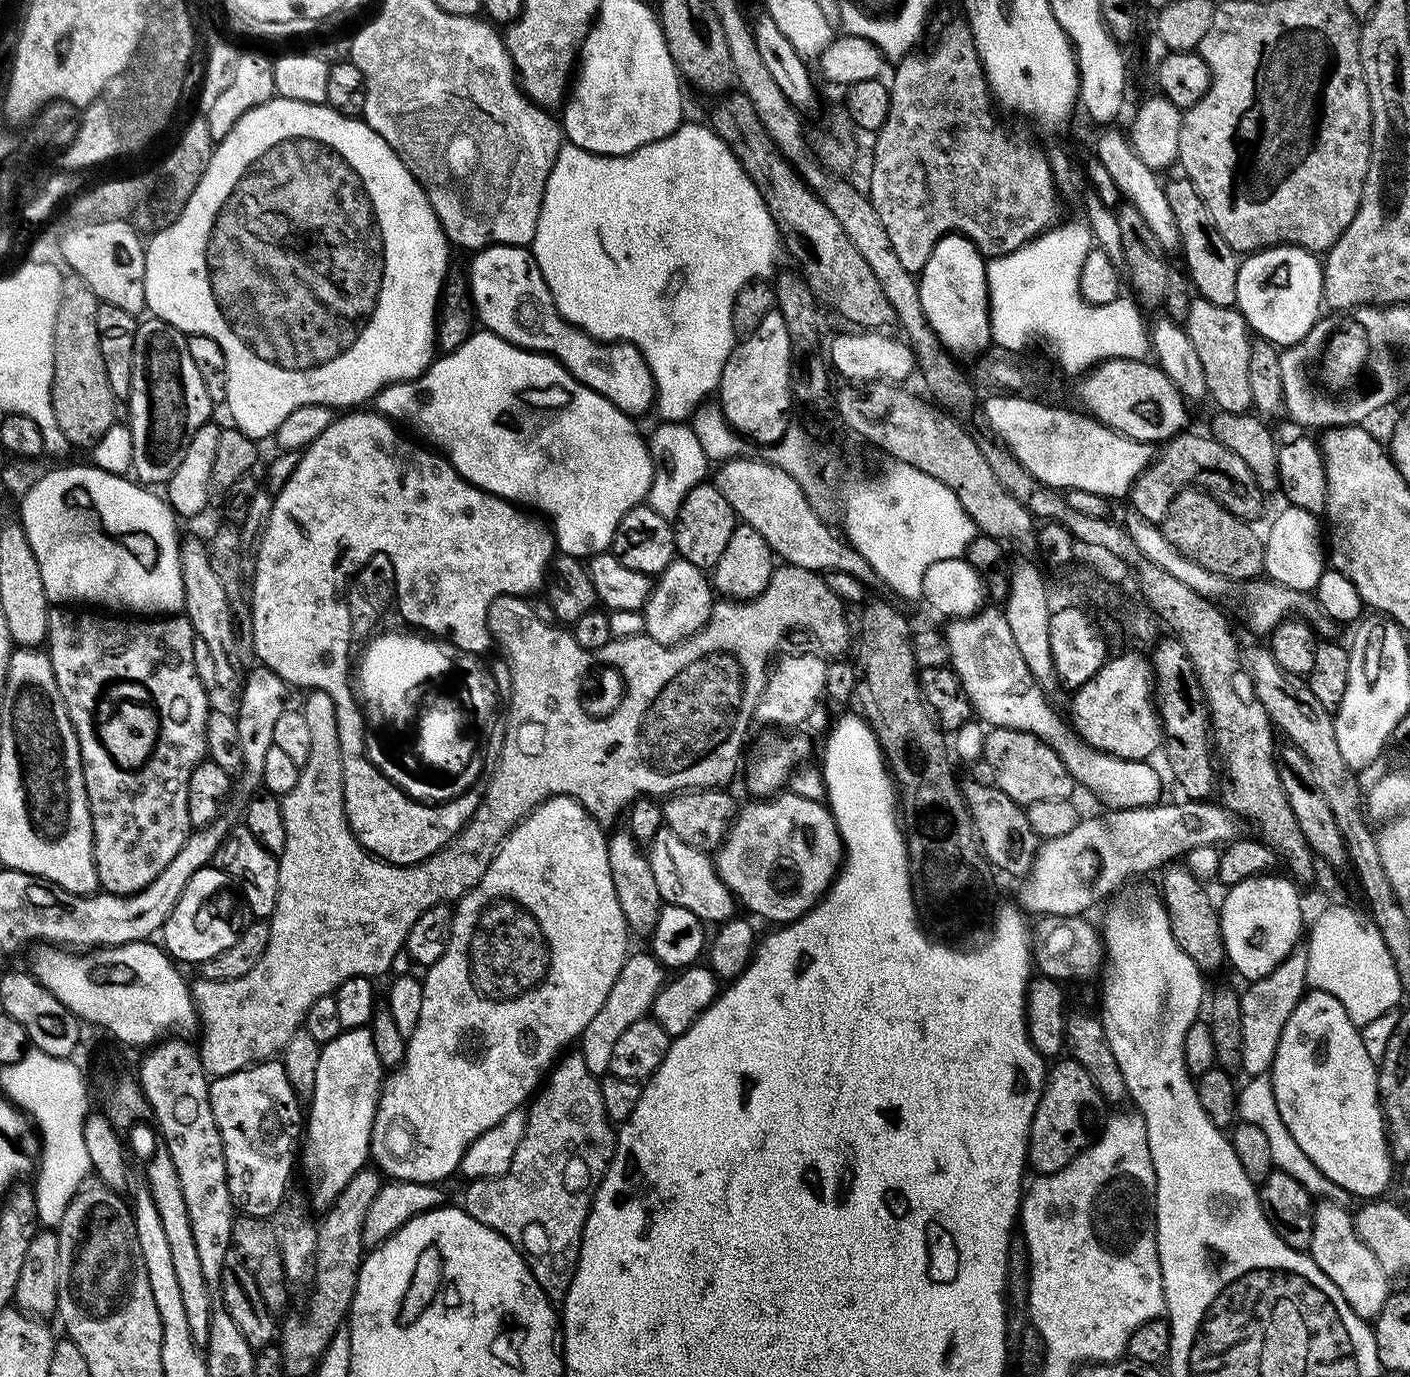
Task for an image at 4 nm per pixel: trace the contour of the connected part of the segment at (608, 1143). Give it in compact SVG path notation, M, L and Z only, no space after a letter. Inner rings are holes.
M572 1054L569 1060L563 1060L555 1065L557 1068L548 1086L541 1087L538 1095L531 1101L532 1109L527 1109L526 1130L522 1134L522 1142L518 1142L518 1150L514 1150L514 1162L510 1162L510 1170L506 1170L506 1174L501 1176L471 1181L462 1201L462 1207L470 1214L470 1218L490 1226L520 1251L538 1286L542 1286L548 1299L553 1302L563 1301L570 1290L576 1260L580 1257L580 1243L584 1237L588 1211L592 1209L592 1200L596 1196L600 1180L616 1153L617 1133L613 1121L608 1119L602 1106L599 1079L592 1075L584 1059L578 1054Z

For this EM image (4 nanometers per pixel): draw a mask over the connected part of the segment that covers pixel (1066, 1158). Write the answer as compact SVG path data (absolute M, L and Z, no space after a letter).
M1060 1058L1053 1064L1056 1065L1047 1069L1044 1089L1034 1110L1028 1135L1028 1164L1036 1174L1057 1172L1070 1166L1070 1162L1074 1162L1074 1158L1078 1158L1088 1147L1088 1107L1098 1100L1094 1082L1090 1082L1090 1074L1086 1074L1076 1060Z

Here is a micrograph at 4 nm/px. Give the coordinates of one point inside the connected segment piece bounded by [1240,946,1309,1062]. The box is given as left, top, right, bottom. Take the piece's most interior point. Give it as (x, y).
(1267, 1004)

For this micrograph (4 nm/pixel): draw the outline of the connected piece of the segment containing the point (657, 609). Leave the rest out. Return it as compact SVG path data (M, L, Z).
M679 558L672 560L670 566L660 573L652 593L648 596L648 605L644 608L643 631L659 644L681 644L698 630L706 626L712 613L714 589L705 569L694 566Z

